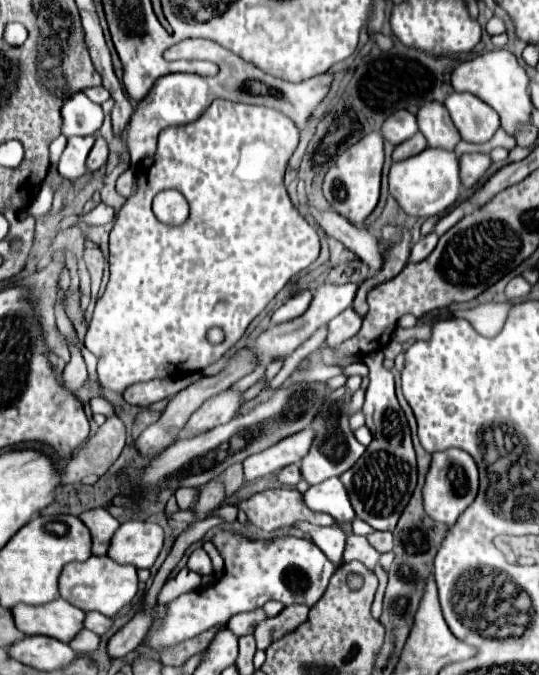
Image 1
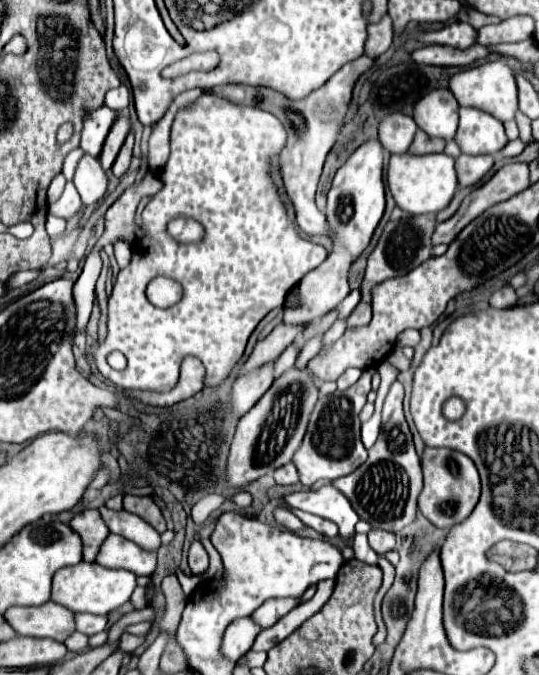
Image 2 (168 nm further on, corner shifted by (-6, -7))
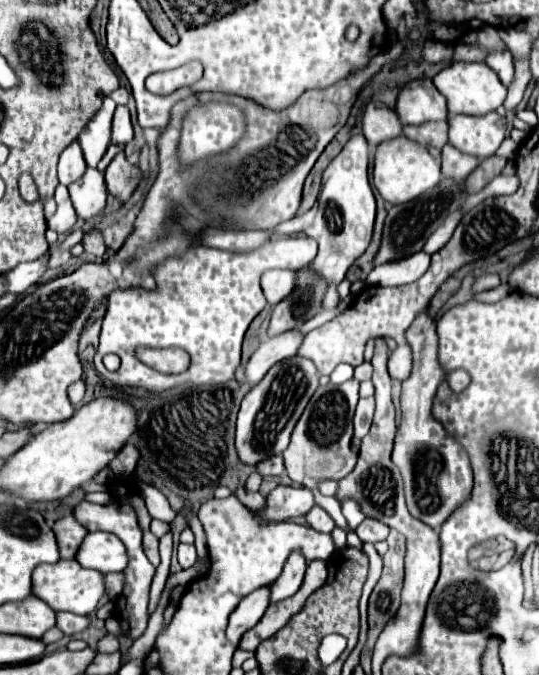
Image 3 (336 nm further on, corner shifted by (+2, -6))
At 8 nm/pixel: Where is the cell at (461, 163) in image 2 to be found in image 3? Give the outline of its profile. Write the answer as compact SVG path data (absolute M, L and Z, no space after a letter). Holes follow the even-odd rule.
M443 146L443 176L445 178L453 178L453 180L461 180L467 178L475 168L477 168L479 160L475 156L467 156L463 152L459 152L453 146Z

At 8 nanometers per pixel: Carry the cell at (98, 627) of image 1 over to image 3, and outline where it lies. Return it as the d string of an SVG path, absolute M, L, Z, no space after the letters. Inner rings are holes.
M57 612L57 628L63 630L67 636L83 632L91 624L89 616L79 616L71 612Z

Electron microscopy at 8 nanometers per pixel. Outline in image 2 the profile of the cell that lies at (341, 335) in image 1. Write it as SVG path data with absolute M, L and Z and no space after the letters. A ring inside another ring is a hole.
M361 301L361 303L355 307L355 311L349 315L349 327L367 325L369 321L371 321L371 305Z

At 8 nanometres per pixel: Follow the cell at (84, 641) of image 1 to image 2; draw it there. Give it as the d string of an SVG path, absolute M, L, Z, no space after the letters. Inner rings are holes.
M75 631L75 633L71 633L71 635L65 639L65 647L67 647L69 651L73 651L73 653L79 653L79 651L87 649L87 637L85 637L83 633Z

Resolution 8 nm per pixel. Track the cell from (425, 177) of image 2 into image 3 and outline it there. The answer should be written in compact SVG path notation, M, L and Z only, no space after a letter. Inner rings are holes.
M405 136L393 138L393 142L381 142L375 152L373 164L373 184L379 190L381 198L391 204L405 204L417 196L433 190L441 182L441 162L435 160L427 148L409 142Z

